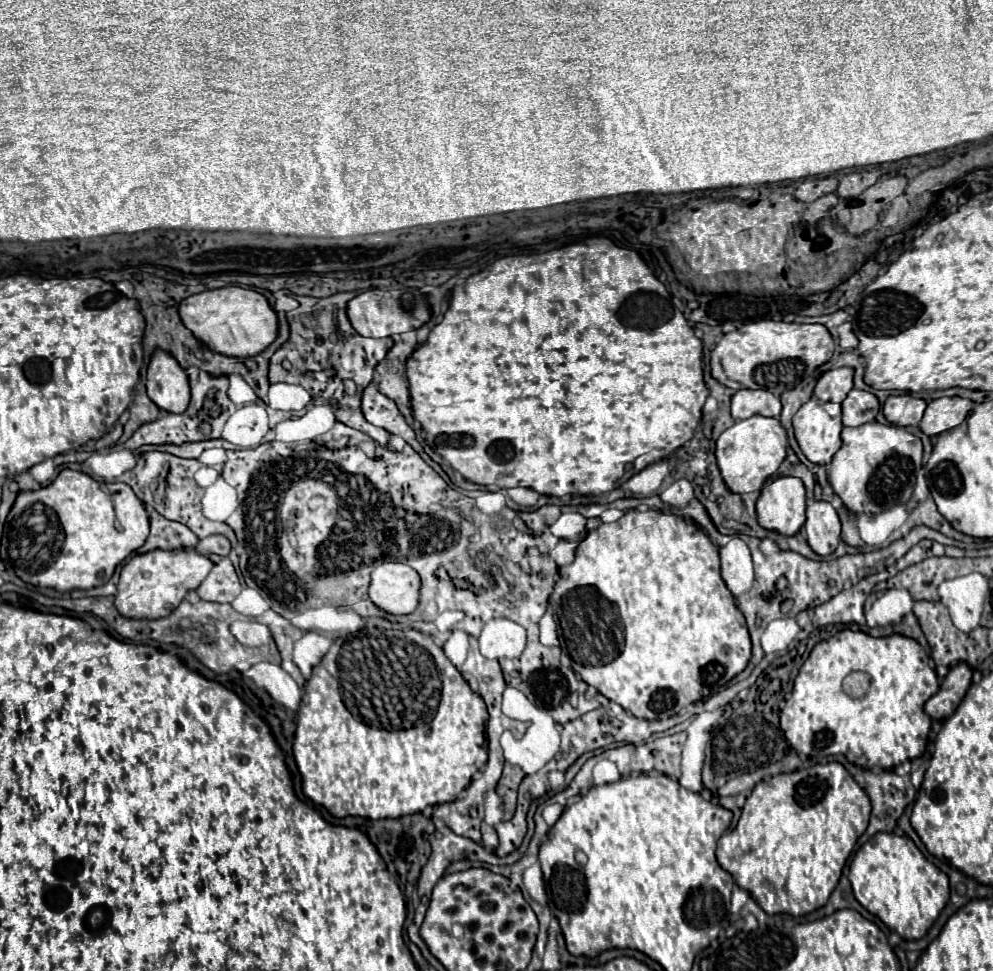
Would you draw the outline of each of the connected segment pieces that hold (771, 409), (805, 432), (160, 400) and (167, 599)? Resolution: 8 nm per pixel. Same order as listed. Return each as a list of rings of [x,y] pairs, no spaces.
[[[737,390],[731,398],[731,414],[735,420],[751,418],[755,414],[779,418],[781,400],[767,390]]]
[[[811,398],[793,416],[795,438],[801,452],[813,464],[827,466],[841,448],[841,404]]]
[[[155,350],[147,368],[147,394],[165,412],[183,414],[189,404],[189,380],[179,362],[165,350]]]
[[[155,550],[149,554],[137,554],[121,568],[115,608],[127,618],[165,618],[181,604],[189,590],[195,590],[207,578],[211,566],[209,558],[195,550]]]

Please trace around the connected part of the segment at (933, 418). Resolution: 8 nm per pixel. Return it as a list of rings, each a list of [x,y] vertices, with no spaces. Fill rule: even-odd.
[[[945,396],[945,398],[931,400],[921,420],[921,430],[927,436],[937,436],[945,430],[959,426],[969,416],[971,410],[973,410],[973,402],[959,396],[953,398]]]

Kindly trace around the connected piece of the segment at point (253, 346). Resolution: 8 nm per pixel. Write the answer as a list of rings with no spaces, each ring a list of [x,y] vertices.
[[[225,286],[189,296],[179,304],[179,316],[185,328],[189,328],[197,340],[201,340],[213,352],[231,358],[257,356],[277,338],[277,314],[269,306],[267,298],[241,286]]]

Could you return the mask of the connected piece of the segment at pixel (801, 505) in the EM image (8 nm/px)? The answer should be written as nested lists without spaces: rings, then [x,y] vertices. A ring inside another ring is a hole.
[[[787,476],[767,482],[757,500],[759,524],[791,538],[805,524],[805,502],[805,486],[799,478]]]

